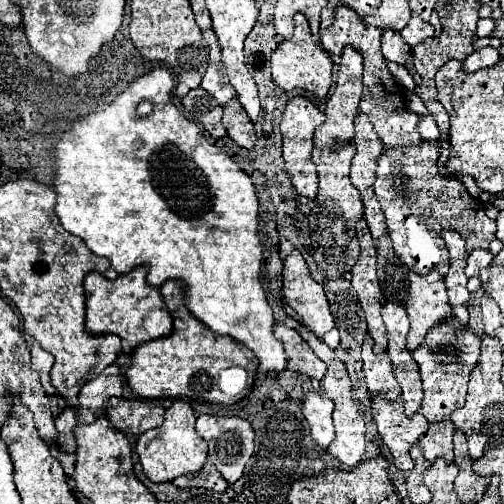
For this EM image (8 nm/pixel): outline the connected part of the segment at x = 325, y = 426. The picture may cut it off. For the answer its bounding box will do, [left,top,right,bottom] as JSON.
[302,392,334,448]

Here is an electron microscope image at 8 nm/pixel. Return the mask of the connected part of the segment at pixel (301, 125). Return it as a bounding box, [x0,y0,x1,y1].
[280,96,324,198]

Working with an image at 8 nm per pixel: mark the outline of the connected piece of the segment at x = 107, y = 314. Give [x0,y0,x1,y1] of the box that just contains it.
[84,266,172,346]

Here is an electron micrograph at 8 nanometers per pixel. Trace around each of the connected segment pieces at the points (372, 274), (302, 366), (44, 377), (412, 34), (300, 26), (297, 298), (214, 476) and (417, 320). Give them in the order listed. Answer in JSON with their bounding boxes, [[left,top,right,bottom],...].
[[352,218,386,352],[274,324,326,380],[28,340,56,394],[400,12,434,46],[272,14,332,98],[284,250,336,336],[174,460,228,492],[406,270,452,350]]

